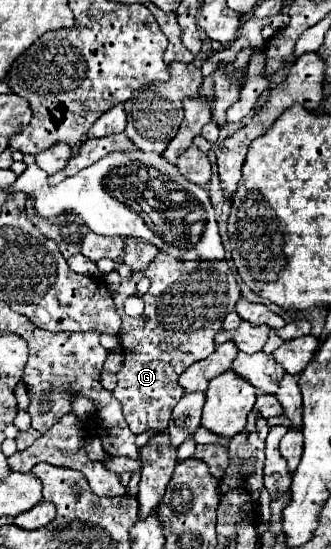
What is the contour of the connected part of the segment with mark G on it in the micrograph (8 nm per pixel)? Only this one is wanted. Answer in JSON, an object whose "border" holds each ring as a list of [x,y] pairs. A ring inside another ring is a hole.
{"border":[[[159,251],[159,255],[153,259],[153,263],[149,263],[147,269],[135,271],[129,279],[121,281],[121,287],[117,289],[113,299],[115,309],[123,319],[119,329],[123,367],[117,373],[117,387],[113,391],[113,397],[121,403],[123,417],[135,435],[167,429],[171,411],[185,393],[177,383],[181,373],[191,363],[201,361],[215,351],[217,345],[213,337],[221,331],[225,315],[235,309],[239,297],[239,283],[225,259],[181,261]],[[141,277],[151,279],[151,289],[145,295],[137,291],[137,281]],[[129,295],[143,299],[143,315],[125,315],[123,303]]]}

